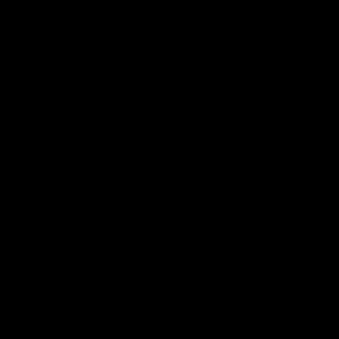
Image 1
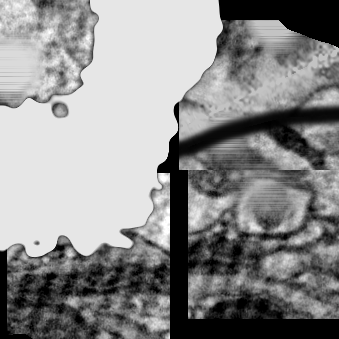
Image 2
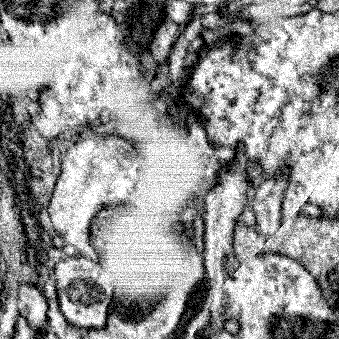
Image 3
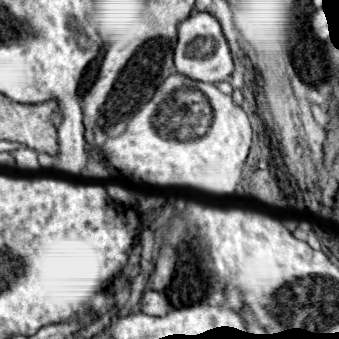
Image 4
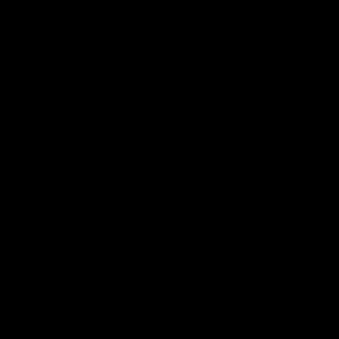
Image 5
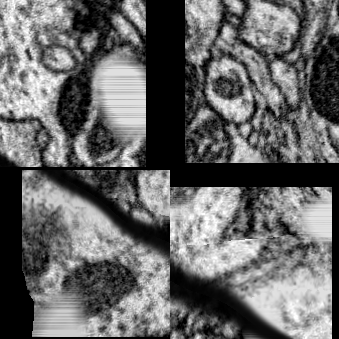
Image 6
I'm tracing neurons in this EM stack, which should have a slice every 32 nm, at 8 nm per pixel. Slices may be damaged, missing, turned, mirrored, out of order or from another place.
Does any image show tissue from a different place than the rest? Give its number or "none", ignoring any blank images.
none

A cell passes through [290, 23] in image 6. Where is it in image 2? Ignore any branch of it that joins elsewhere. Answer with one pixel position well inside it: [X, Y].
[330, 250]

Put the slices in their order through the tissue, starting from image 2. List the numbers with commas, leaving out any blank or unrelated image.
2, 3, 4, 6

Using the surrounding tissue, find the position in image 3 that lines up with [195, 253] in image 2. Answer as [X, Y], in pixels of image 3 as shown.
[32, 223]

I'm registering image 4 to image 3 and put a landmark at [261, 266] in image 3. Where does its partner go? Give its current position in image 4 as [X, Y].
[49, 86]

